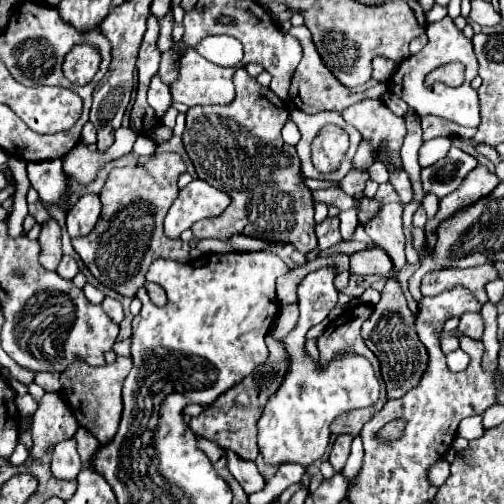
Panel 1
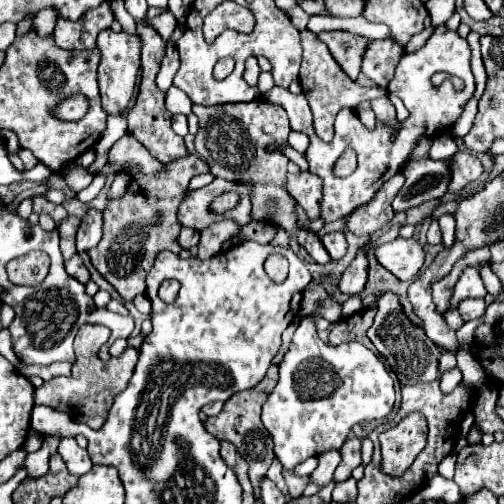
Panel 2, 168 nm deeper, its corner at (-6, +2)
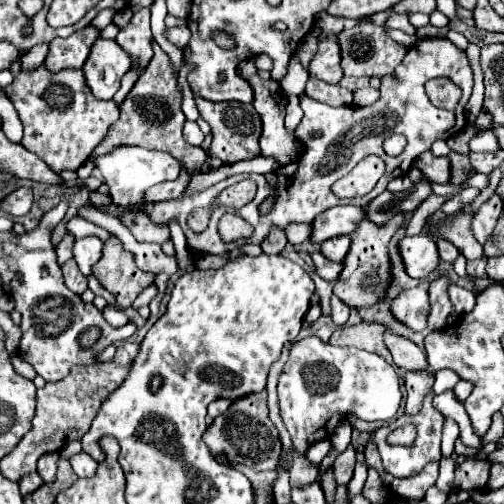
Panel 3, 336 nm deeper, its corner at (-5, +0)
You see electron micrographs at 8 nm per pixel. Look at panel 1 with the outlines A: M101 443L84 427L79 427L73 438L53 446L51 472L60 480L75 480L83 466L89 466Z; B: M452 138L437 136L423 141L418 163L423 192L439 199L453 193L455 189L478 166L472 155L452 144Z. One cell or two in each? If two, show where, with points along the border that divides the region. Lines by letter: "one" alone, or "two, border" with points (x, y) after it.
A: two, border (74, 438), (76, 452), (83, 465)
B: two, border (451, 143), (444, 156), (421, 169)

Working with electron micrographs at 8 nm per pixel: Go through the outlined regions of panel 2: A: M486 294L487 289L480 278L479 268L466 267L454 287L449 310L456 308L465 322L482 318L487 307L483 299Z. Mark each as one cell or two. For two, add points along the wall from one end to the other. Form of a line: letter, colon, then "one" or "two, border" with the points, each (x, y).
A: two, border (482, 298), (463, 298), (457, 304), (457, 308)

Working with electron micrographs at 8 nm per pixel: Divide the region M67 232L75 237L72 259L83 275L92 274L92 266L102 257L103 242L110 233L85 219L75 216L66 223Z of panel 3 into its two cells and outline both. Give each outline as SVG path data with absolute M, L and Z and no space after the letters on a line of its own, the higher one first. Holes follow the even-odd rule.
M75 216L66 223L67 232L75 238L82 238L87 236L96 236L105 241L109 237L110 233L106 229L102 229L93 223L87 222L85 219Z
M96 236L75 238L72 259L75 259L83 275L92 274L92 266L102 257L103 240Z

